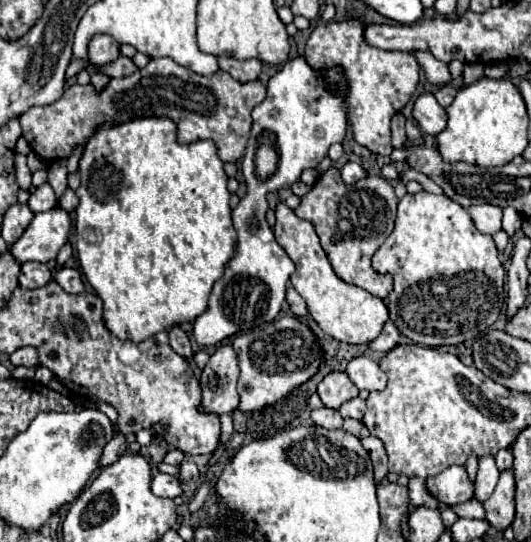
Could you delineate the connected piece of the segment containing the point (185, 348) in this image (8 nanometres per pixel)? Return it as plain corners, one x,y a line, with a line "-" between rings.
173,327
169,331
169,341
171,341
171,347
175,353
179,353
181,357
193,357
193,349
191,349
191,343
189,343
189,337
187,333
181,329
181,327

